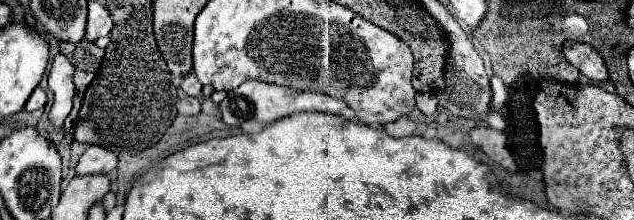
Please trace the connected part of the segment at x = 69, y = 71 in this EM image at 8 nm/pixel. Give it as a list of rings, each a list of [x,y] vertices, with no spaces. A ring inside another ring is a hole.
[[[57,54],[51,62],[49,70],[49,80],[51,80],[51,90],[55,94],[53,108],[49,112],[49,118],[55,126],[63,126],[65,118],[71,112],[73,106],[73,96],[75,96],[75,84],[73,84],[73,64],[63,56]]]

